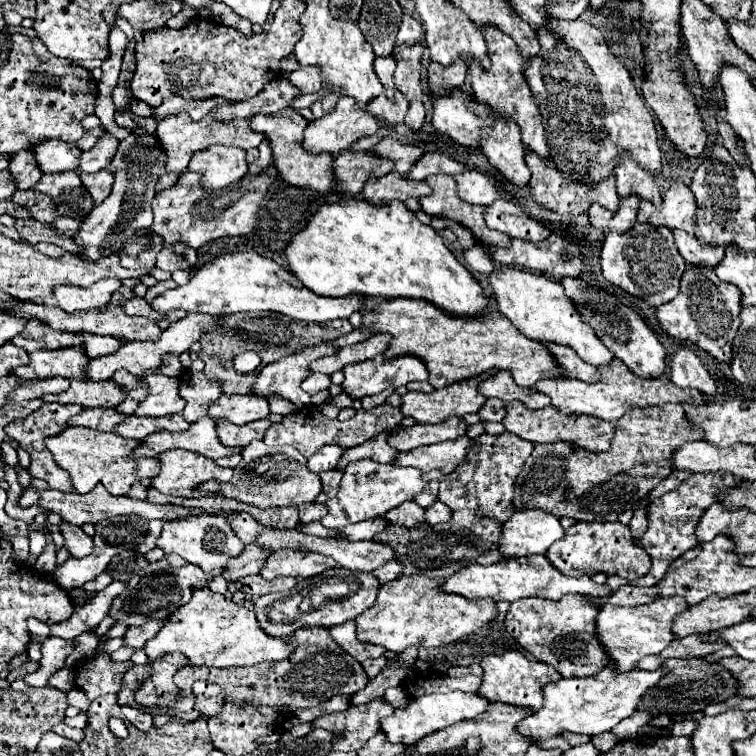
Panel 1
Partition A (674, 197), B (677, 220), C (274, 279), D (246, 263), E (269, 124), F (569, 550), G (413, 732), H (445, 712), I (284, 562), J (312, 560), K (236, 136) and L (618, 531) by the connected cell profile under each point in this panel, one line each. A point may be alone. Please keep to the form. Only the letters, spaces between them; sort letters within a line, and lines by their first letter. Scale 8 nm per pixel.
A B
C D
E
F L
G H
I J
K

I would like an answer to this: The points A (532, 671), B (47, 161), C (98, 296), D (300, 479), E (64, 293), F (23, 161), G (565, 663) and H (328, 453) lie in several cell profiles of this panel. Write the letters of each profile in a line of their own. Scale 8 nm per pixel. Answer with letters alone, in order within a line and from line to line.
A
B
C E
D
F
G
H

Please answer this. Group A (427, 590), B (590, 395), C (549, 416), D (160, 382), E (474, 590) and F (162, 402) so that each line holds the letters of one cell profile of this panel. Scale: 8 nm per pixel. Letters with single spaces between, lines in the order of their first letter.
A
B
C
D F
E

